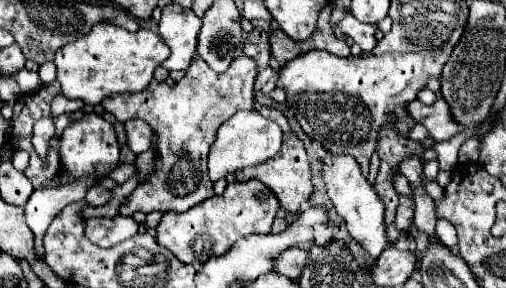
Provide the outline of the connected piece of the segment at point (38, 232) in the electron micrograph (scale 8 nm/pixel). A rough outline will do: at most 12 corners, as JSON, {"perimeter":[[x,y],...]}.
{"perimeter":[[94,178],[34,190],[24,206],[36,258],[44,254],[50,222],[66,204],[82,200]]}

